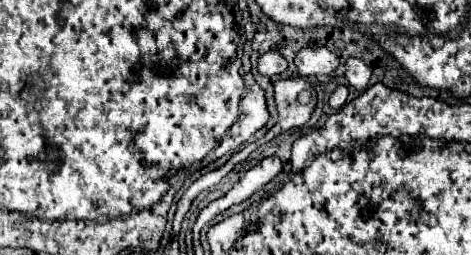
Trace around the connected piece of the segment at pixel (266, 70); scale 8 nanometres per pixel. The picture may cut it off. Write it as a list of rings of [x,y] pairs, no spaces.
[[[267,51],[265,55],[259,57],[257,69],[261,75],[265,77],[273,77],[273,75],[281,75],[287,69],[287,61],[283,59],[283,55],[279,55],[277,51]]]

